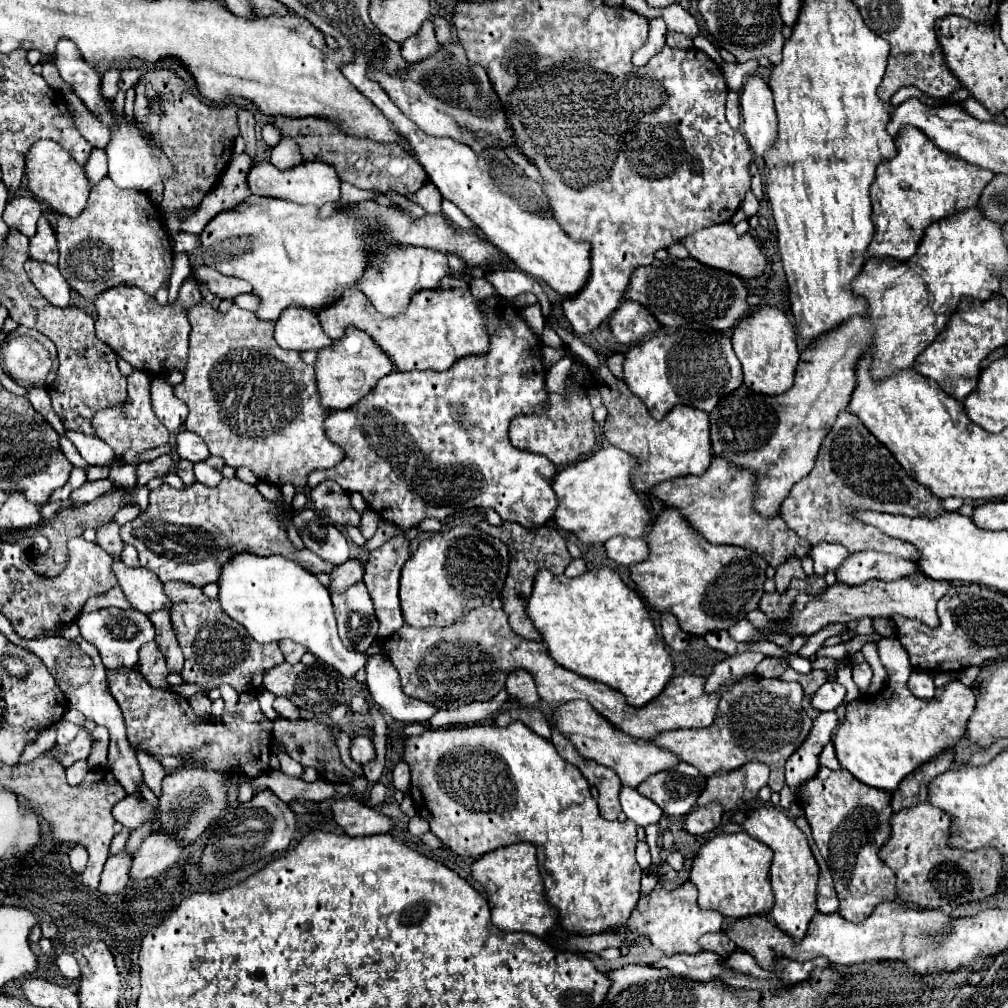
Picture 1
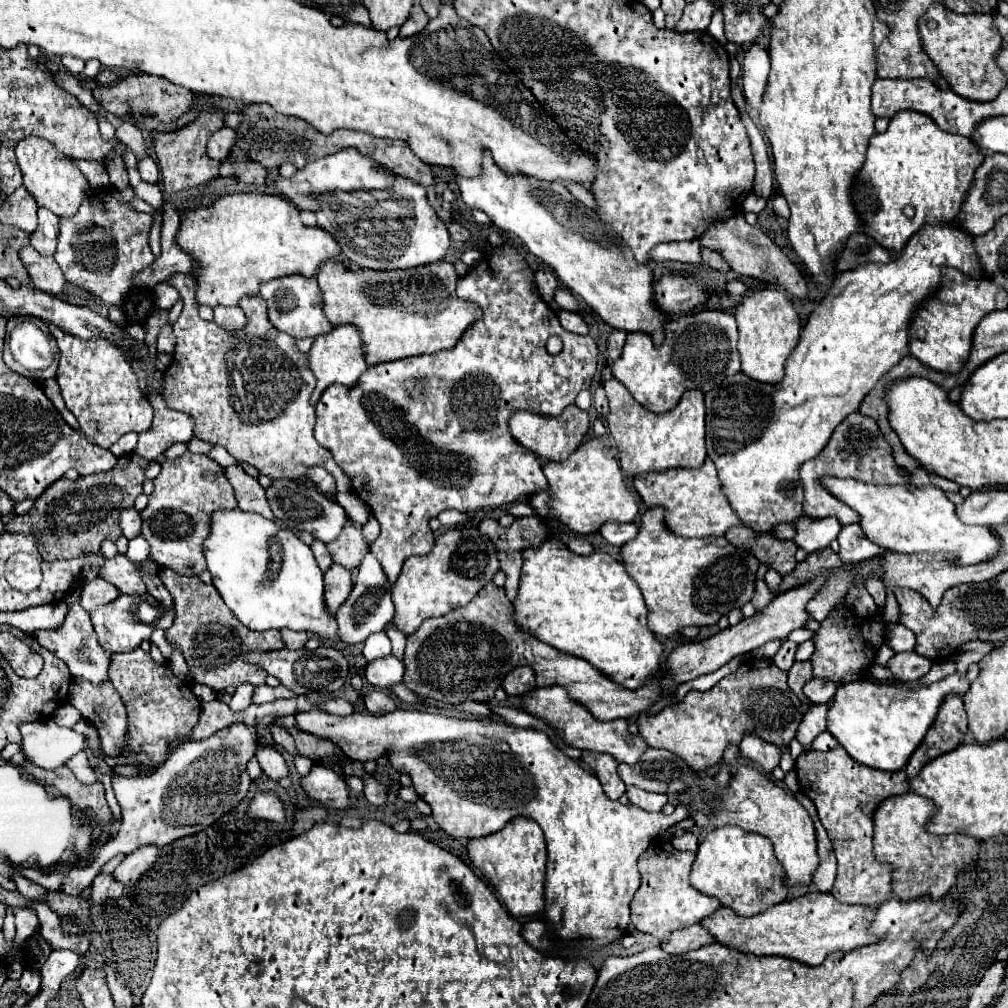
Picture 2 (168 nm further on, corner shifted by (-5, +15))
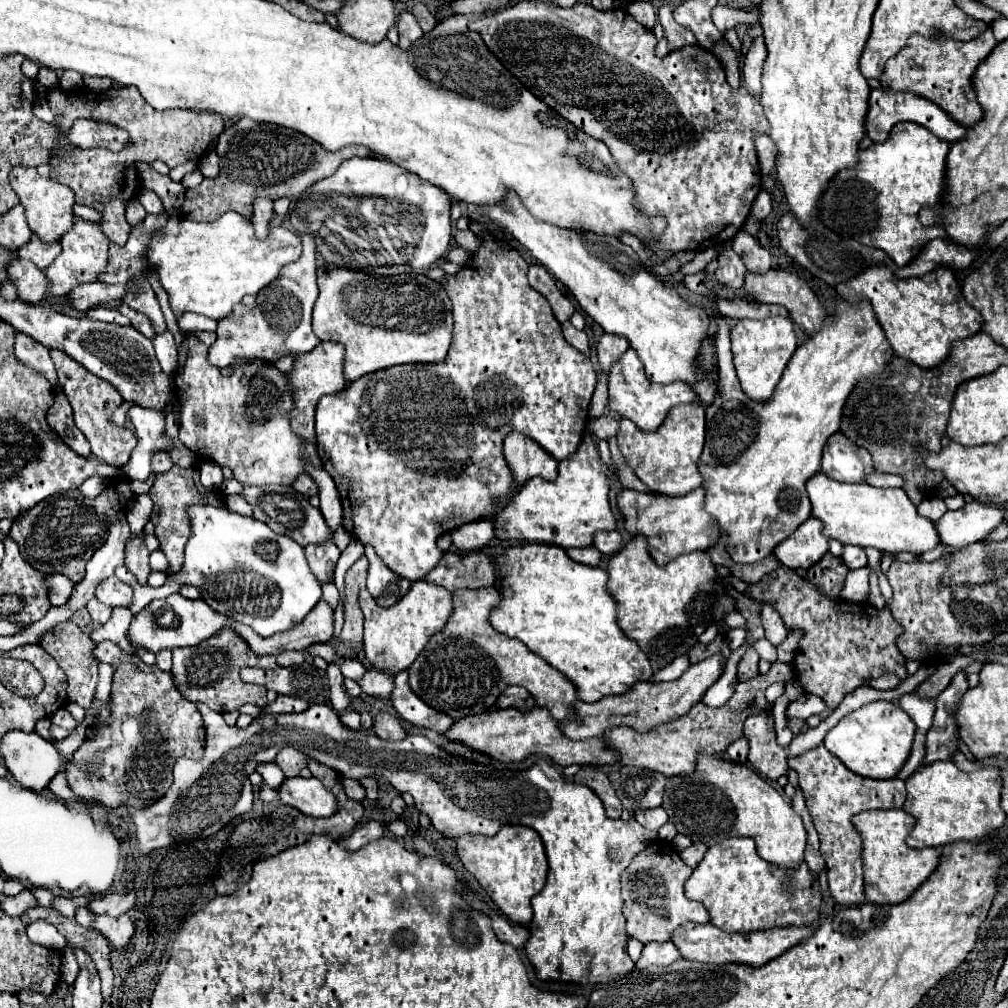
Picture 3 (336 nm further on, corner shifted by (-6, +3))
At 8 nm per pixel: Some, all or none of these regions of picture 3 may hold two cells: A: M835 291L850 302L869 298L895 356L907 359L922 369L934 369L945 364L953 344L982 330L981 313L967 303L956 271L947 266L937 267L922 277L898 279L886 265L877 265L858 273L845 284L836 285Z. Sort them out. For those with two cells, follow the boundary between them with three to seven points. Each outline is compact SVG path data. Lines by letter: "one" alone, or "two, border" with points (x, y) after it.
A: one

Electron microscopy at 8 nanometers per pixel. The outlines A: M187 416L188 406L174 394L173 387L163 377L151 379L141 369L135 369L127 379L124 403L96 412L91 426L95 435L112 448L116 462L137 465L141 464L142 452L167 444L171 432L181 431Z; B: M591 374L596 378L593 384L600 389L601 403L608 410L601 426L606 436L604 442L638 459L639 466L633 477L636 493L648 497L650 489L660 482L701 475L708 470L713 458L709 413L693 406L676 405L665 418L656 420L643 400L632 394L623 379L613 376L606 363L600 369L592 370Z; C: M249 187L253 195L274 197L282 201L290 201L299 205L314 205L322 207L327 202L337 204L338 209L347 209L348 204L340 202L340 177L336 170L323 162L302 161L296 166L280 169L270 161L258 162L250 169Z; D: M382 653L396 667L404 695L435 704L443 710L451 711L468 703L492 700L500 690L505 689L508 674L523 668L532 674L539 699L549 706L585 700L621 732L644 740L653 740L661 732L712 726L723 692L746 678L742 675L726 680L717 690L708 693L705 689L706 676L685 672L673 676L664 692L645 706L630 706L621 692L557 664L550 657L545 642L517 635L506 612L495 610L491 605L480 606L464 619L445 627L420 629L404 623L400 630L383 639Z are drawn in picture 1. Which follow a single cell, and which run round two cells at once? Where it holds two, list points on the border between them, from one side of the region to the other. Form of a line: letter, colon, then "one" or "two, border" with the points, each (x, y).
A: two, border (151, 379), (150, 399), (153, 413), (170, 432)
B: one
C: one
D: one

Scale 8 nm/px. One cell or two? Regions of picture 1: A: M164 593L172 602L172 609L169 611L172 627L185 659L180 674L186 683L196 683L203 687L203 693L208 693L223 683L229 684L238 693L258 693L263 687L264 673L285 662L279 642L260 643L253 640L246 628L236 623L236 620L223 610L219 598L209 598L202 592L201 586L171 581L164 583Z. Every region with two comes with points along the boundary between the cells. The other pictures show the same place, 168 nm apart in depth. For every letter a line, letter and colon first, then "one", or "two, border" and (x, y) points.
A: one

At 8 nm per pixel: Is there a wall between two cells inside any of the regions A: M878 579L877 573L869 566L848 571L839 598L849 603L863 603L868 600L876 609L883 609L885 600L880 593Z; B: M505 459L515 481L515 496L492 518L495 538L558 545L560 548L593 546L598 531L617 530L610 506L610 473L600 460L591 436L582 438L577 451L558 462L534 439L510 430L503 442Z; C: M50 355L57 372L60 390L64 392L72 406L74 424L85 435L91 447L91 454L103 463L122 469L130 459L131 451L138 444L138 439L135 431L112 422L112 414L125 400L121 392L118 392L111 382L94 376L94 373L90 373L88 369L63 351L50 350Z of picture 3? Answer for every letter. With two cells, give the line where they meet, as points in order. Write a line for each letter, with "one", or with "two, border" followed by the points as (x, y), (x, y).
A: two, border (872, 572), (868, 575), (868, 599)
B: two, border (559, 462), (557, 475), (552, 480), (534, 476), (518, 489)
C: one

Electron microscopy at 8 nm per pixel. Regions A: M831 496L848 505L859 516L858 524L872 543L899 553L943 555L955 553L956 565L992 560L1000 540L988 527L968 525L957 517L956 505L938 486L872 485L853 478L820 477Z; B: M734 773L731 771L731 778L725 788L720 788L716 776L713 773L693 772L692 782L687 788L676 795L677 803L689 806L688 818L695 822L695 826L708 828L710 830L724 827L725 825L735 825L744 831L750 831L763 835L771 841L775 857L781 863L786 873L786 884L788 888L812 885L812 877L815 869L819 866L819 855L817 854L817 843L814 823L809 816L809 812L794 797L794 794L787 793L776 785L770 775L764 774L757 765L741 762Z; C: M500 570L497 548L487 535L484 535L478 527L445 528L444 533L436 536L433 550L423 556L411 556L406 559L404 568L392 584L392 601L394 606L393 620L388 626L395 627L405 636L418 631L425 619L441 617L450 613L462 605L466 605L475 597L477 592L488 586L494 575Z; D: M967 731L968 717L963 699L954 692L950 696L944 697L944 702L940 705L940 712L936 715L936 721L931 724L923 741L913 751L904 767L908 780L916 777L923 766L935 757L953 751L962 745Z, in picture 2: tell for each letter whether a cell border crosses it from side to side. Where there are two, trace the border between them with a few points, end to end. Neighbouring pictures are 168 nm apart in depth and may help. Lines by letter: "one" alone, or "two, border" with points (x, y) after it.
A: one
B: one
C: one
D: one

